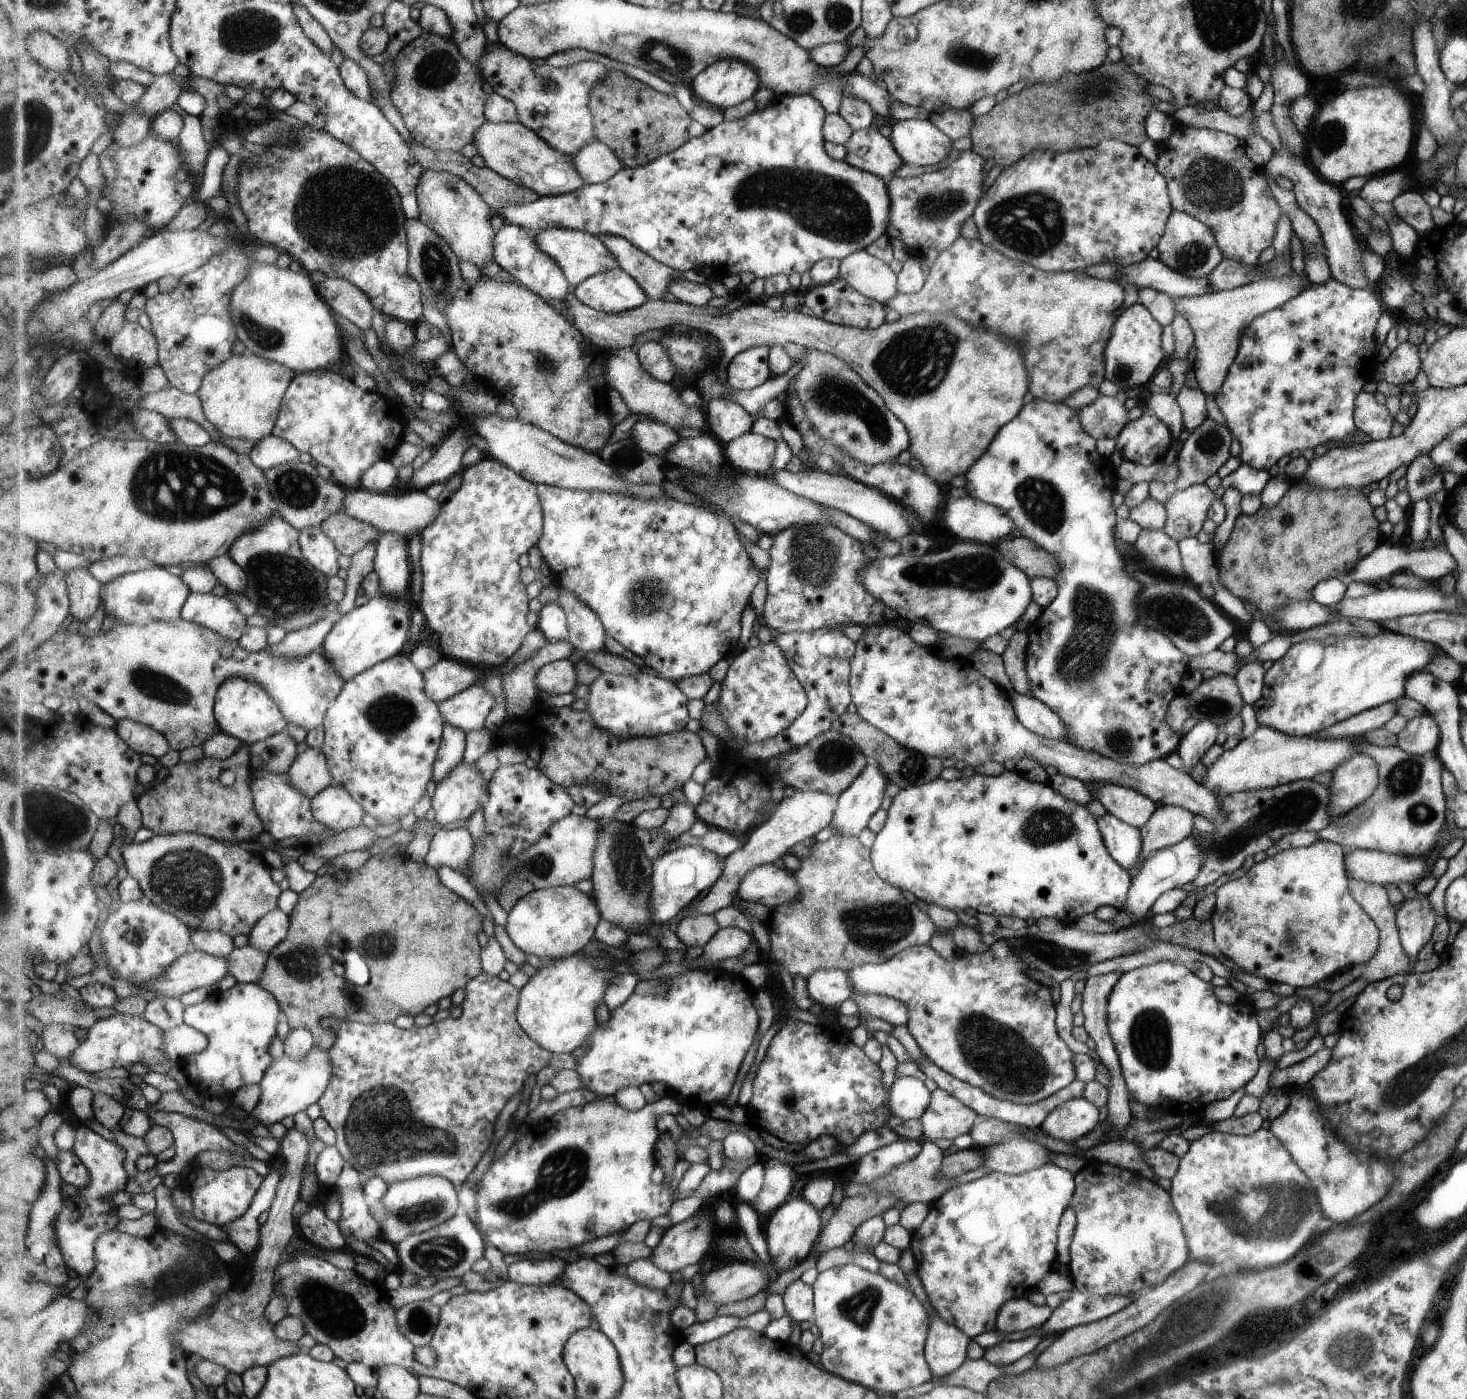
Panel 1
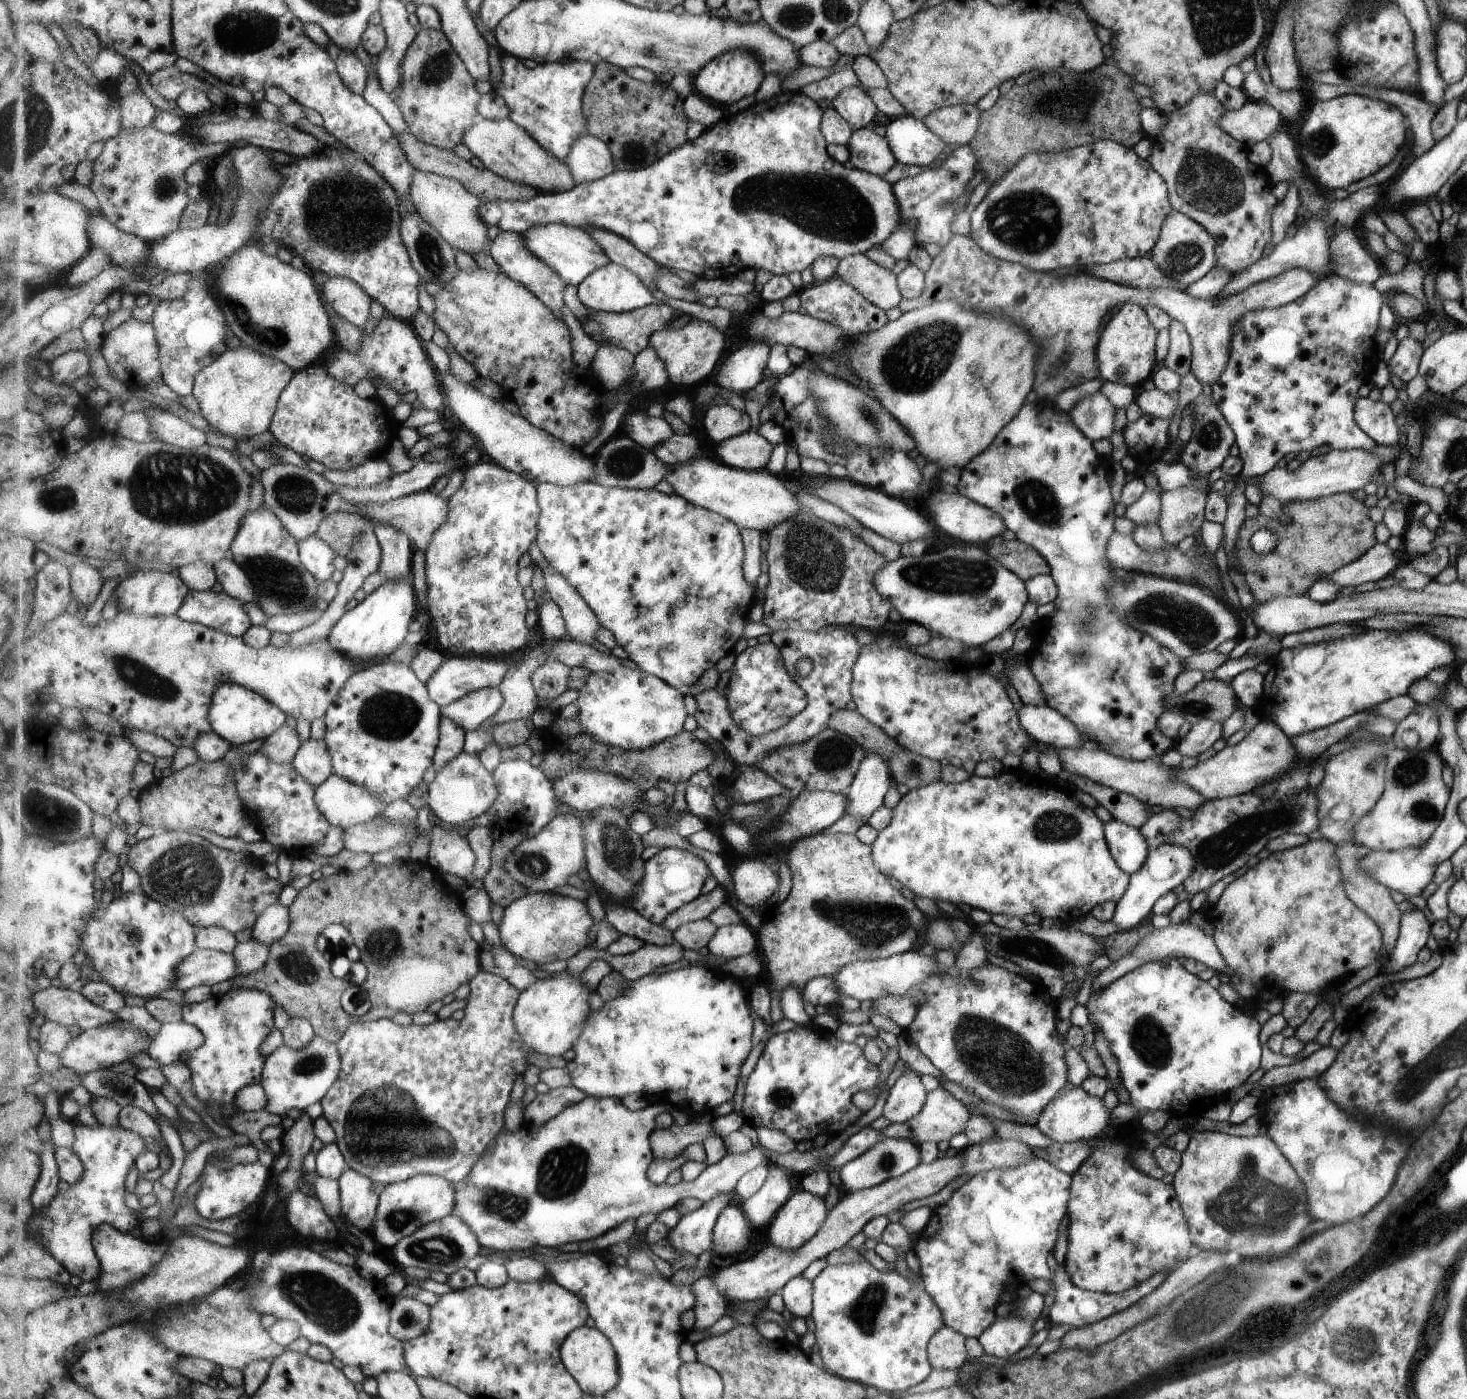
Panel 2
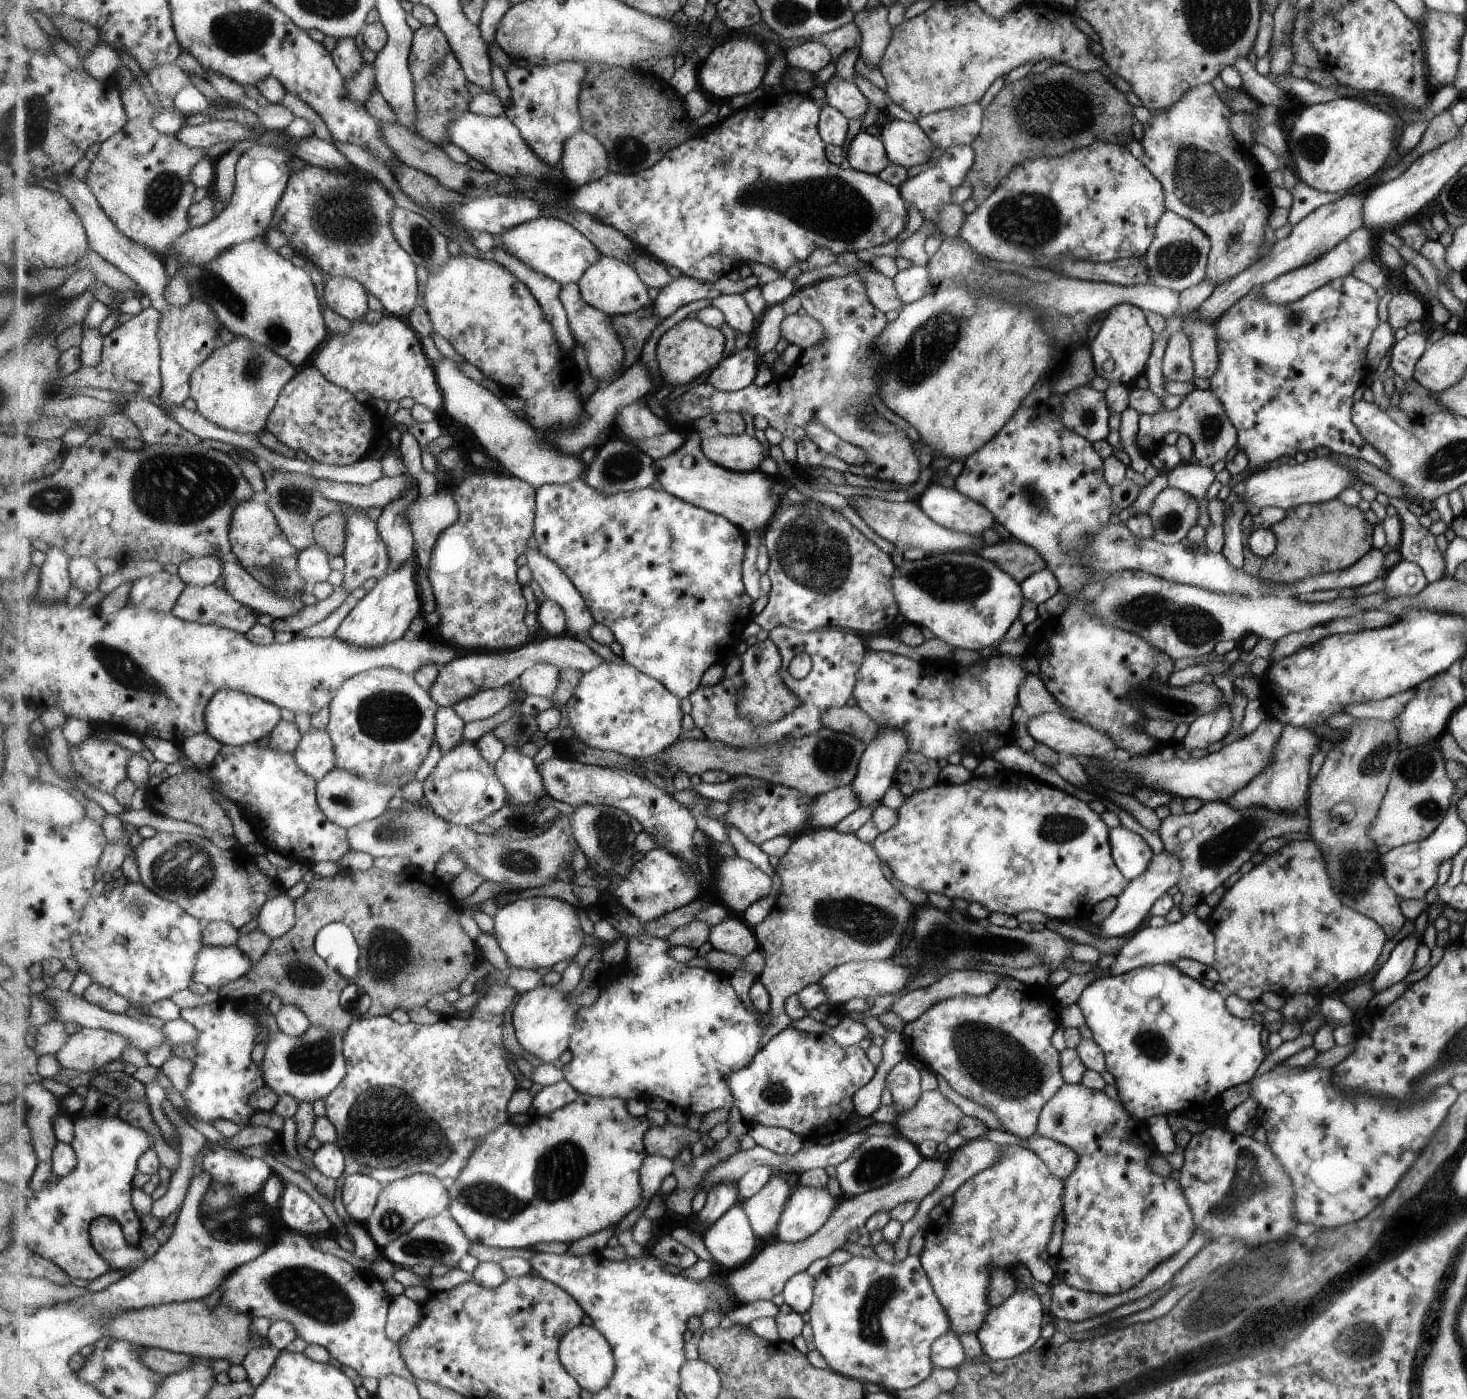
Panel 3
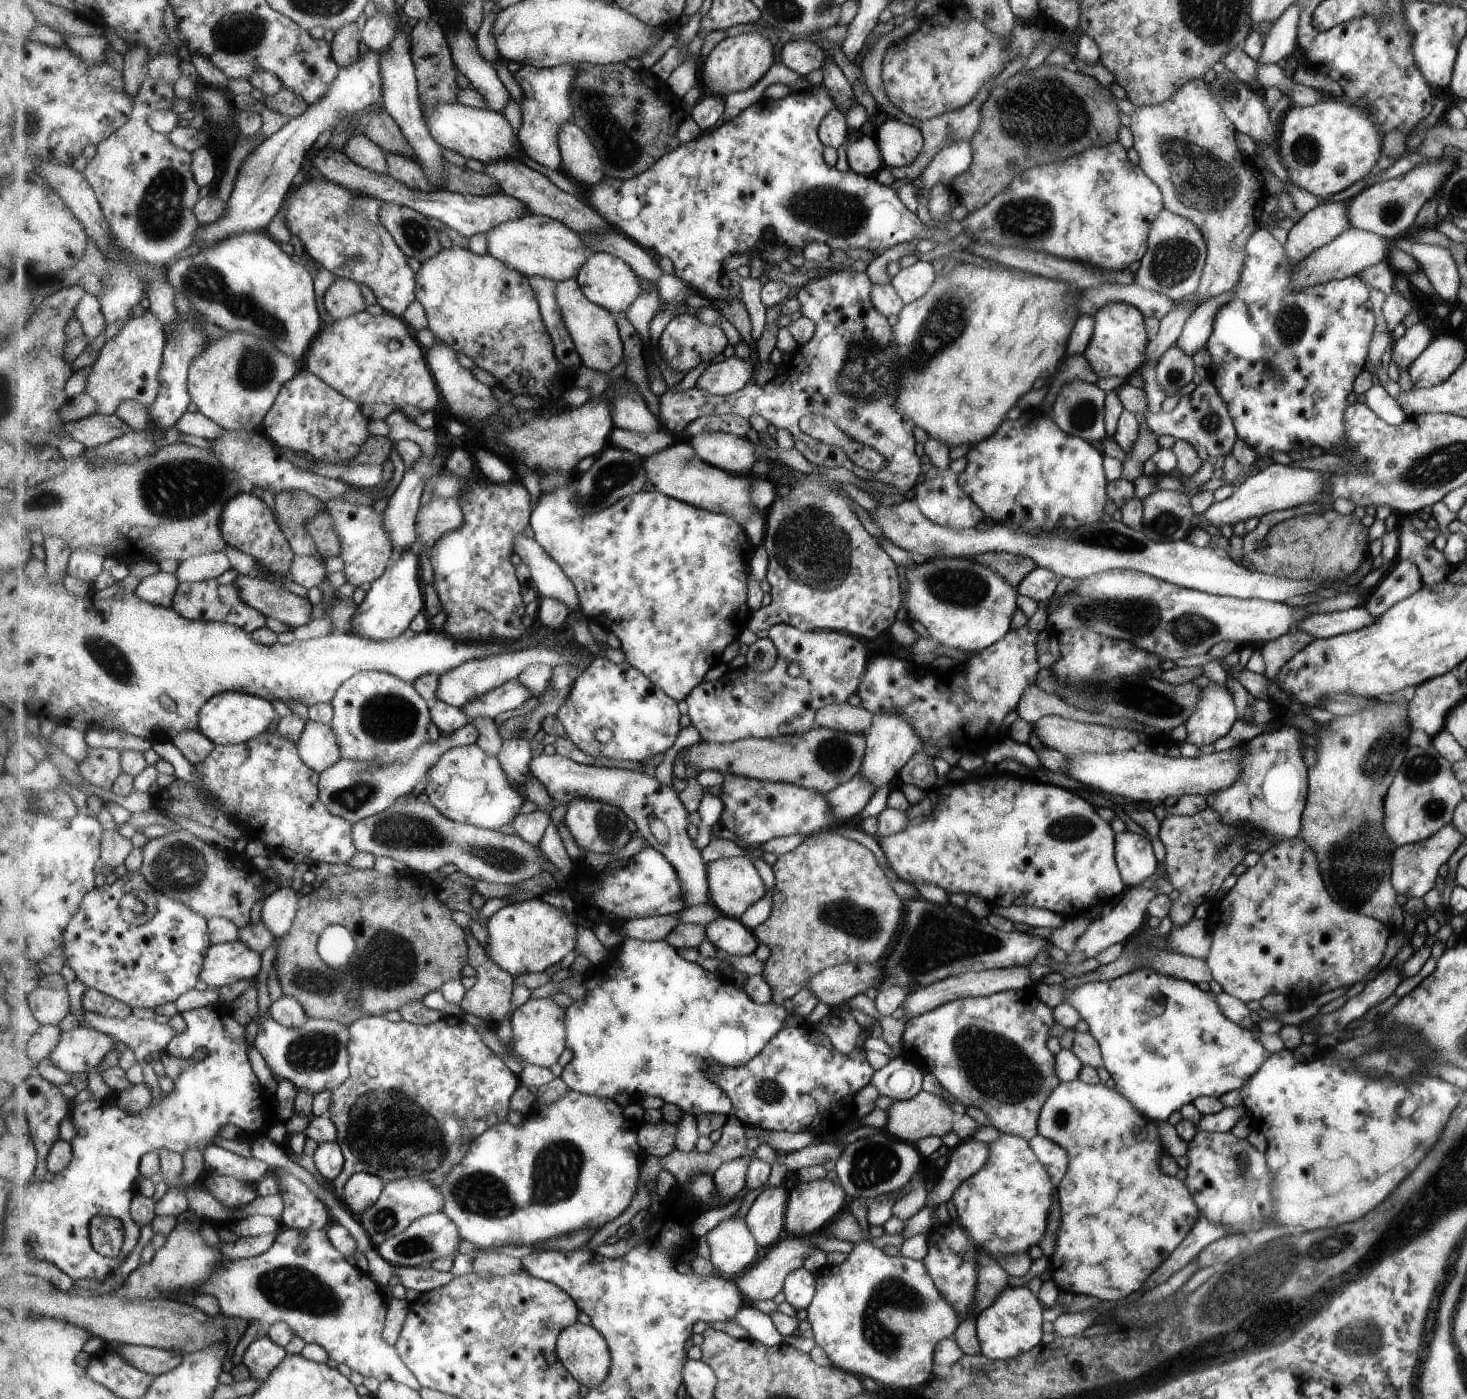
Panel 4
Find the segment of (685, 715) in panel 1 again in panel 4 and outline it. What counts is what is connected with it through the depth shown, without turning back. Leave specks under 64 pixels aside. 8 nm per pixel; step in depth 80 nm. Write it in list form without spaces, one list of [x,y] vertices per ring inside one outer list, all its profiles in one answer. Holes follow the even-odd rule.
[[[595,658],[581,676],[560,708],[557,716],[568,737],[582,752],[615,760],[645,763],[651,757],[669,750],[681,732],[681,709],[650,677],[626,660],[615,664],[608,659]],[[609,728],[612,737],[606,743],[597,740],[597,730]]]

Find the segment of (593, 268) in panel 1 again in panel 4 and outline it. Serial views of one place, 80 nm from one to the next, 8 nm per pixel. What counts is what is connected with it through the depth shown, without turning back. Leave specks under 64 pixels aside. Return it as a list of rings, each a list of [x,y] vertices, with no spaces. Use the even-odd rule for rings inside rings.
[[[529,215],[516,221],[497,225],[485,235],[487,254],[515,268],[528,277],[543,277],[557,282],[577,279],[594,250],[583,235],[569,228],[563,221],[547,215]]]

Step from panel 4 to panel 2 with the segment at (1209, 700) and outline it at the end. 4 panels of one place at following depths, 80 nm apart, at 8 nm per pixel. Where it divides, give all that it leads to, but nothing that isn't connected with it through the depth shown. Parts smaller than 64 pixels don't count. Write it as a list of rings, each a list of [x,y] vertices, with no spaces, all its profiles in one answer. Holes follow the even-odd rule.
[[[1211,719],[1193,723],[1187,734],[1177,742],[1175,750],[1179,752],[1180,756],[1197,756],[1221,737],[1222,723]]]

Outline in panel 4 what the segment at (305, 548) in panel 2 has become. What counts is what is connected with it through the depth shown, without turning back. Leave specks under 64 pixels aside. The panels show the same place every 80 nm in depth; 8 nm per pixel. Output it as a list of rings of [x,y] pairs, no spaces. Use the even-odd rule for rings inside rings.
[[[295,555],[290,580],[306,589],[319,587],[327,578],[325,558],[317,555]]]

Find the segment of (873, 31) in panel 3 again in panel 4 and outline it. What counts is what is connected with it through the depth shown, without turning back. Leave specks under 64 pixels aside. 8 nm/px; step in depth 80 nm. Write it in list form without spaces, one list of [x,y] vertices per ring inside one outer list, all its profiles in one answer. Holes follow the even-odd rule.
[[[911,14],[905,19],[900,26],[895,26],[889,32],[880,34],[873,39],[871,35],[871,42],[862,50],[862,57],[860,58],[859,68],[864,76],[864,82],[869,92],[873,95],[875,102],[881,112],[887,112],[893,119],[911,125],[911,117],[903,114],[899,109],[896,109],[890,100],[886,97],[882,80],[880,77],[880,66],[886,48],[900,38],[915,31],[919,24],[919,18]]]

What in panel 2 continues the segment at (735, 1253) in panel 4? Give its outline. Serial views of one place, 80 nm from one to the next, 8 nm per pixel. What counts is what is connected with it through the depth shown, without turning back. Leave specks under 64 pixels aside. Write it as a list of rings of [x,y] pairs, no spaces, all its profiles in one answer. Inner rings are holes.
[[[730,1204],[719,1215],[714,1228],[713,1252],[719,1252],[721,1256],[733,1256],[747,1250],[751,1242],[751,1230],[749,1217],[742,1206]]]

